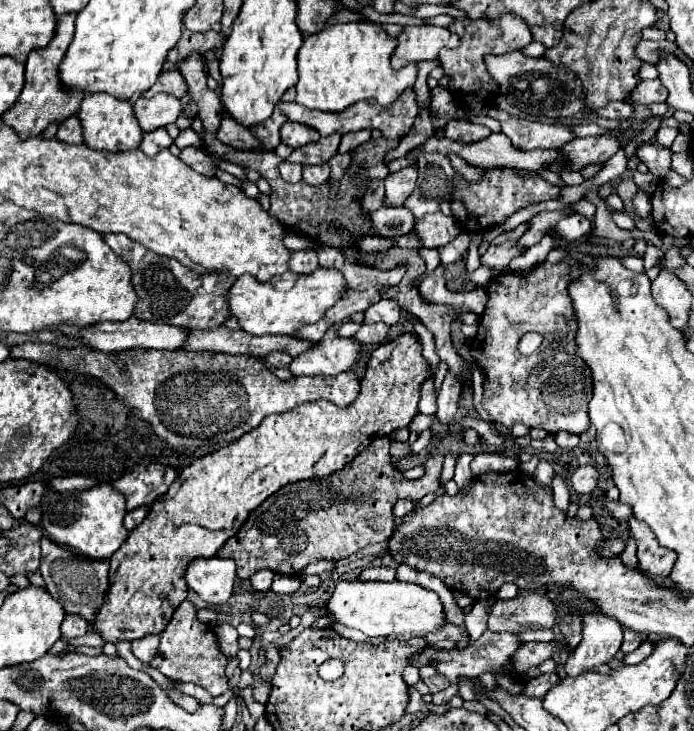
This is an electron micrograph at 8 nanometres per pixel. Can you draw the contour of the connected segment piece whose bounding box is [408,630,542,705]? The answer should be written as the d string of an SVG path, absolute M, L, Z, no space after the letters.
M486 630L478 640L472 640L466 648L462 650L434 650L430 646L426 646L420 654L408 658L408 664L412 666L434 666L438 670L438 674L446 676L450 680L450 686L439 693L432 696L431 703L434 705L445 705L447 702L457 694L458 692L458 676L464 676L468 674L468 678L478 678L478 674L486 674L486 672L492 672L492 674L502 674L502 676L508 676L512 678L514 682L518 684L526 684L528 680L532 678L538 678L542 672L538 668L528 668L524 672L516 672L514 666L512 666L512 656L516 654L516 650L522 646L522 640L518 634L512 634L512 632L492 632L492 630Z

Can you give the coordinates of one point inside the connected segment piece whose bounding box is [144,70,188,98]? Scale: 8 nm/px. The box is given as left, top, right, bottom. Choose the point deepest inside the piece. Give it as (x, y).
(172, 83)

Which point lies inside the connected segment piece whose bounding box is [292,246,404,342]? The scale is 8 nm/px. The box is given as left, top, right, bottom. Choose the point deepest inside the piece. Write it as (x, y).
(363, 283)

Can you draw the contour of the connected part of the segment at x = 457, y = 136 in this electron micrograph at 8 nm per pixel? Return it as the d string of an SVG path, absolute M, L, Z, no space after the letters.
M450 120L446 124L446 138L456 140L456 142L472 144L472 142L486 138L486 134L490 134L490 130L486 126L474 126L468 120Z

